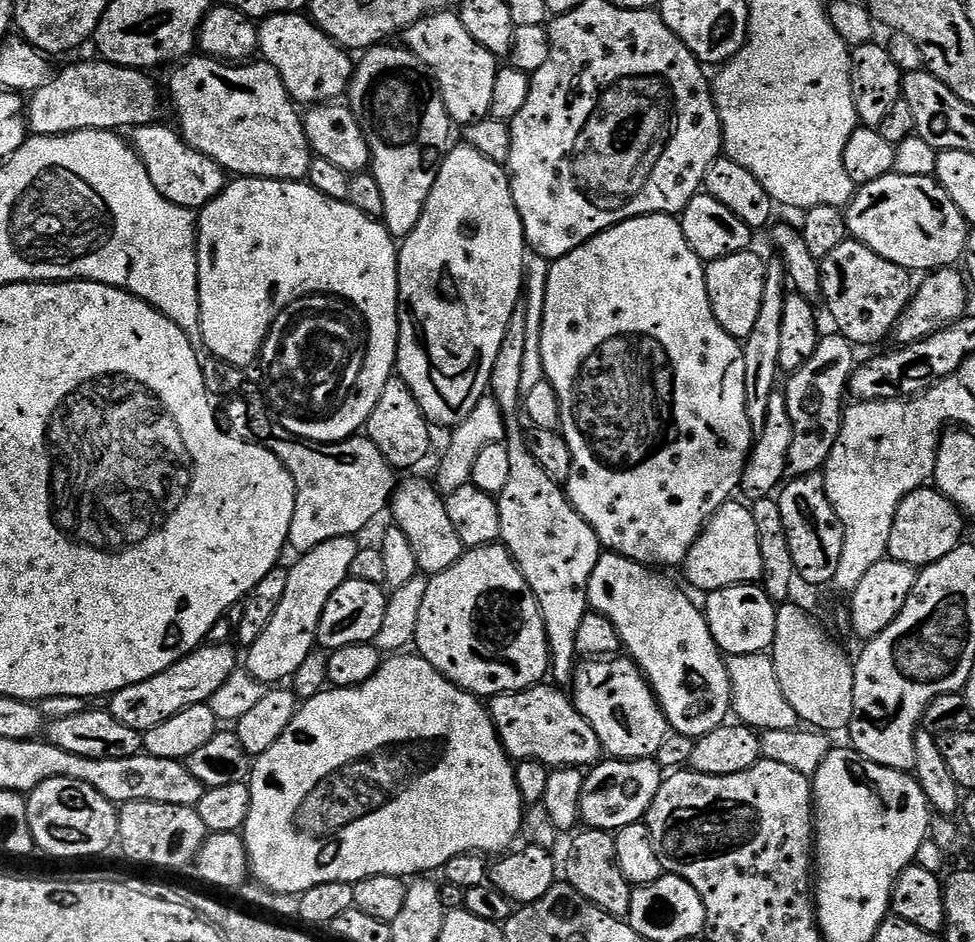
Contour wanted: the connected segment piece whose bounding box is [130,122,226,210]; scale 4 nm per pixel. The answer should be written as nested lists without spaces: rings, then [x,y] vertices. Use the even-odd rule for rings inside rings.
[[[164,122],[144,124],[131,129],[130,143],[146,166],[146,174],[150,174],[150,182],[154,182],[158,194],[178,206],[202,209],[224,188],[226,173],[220,164],[191,148],[175,127],[167,128]]]

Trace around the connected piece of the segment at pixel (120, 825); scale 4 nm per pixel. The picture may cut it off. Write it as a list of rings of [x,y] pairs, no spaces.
[[[130,802],[119,805],[116,834],[118,848],[120,844],[120,852],[126,859],[136,864],[149,864],[152,868],[184,868],[195,861],[210,833],[196,809],[190,806]]]

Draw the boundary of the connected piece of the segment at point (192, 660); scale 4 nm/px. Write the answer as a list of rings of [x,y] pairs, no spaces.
[[[228,642],[201,646],[174,662],[174,666],[170,666],[162,674],[113,692],[108,711],[114,718],[118,718],[118,722],[122,722],[122,726],[130,726],[141,734],[149,732],[151,728],[158,726],[158,722],[166,722],[166,718],[190,706],[209,703],[214,690],[218,690],[218,686],[222,686],[222,682],[226,682],[226,678],[230,678],[230,674],[237,671],[235,651],[237,649]]]

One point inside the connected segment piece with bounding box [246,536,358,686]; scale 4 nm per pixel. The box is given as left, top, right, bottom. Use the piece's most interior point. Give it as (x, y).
(289, 639)

